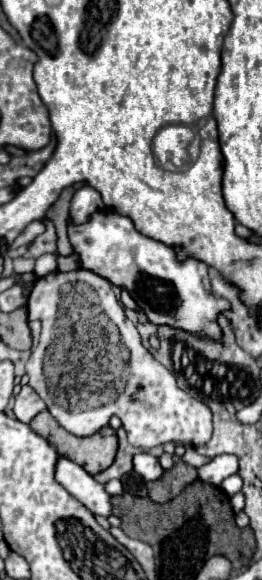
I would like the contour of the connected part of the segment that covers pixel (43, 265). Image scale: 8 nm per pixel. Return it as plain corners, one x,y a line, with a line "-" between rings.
44,254
44,256
40,256
38,260
36,260
36,268
34,268
34,274
38,276
38,278
42,278
42,276
46,276
46,274
50,274
50,272
56,272
56,254

